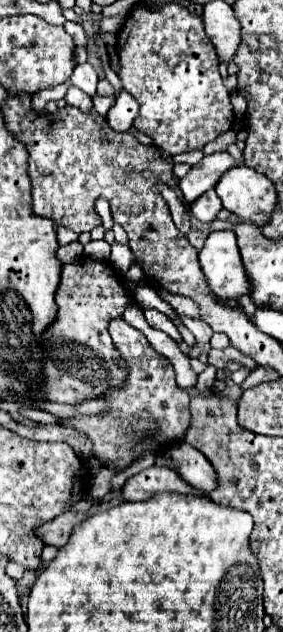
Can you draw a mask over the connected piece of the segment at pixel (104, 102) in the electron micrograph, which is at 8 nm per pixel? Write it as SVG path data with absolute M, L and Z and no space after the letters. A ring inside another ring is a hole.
M115 94L113 96L95 96L93 98L93 108L95 108L95 112L97 114L101 114L101 116L105 116L107 112L109 112L109 108L115 104Z

